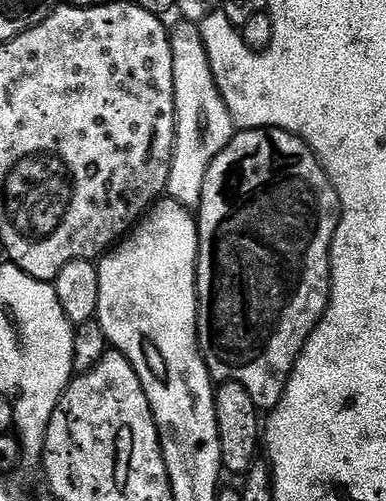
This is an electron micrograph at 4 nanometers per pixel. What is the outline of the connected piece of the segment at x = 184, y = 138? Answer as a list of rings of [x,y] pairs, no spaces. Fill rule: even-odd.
[[[177,23],[170,31],[173,52],[175,108],[175,157],[172,158],[166,195],[190,210],[198,209],[203,195],[205,176],[212,161],[231,142],[235,125],[224,100],[216,88],[208,54],[194,23]]]

